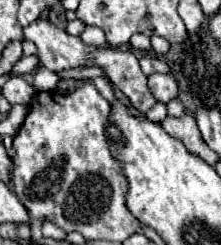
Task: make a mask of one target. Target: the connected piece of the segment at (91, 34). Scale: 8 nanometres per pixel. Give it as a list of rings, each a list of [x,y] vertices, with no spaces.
[[[86,26],[84,32],[80,34],[80,40],[82,40],[86,46],[96,46],[98,50],[106,46],[106,36],[104,36],[104,32],[102,32],[100,28],[96,28],[96,26]]]

